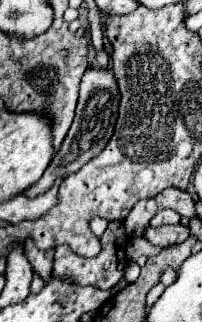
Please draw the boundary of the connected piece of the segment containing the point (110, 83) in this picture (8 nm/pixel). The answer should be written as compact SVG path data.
M108 68L88 70L80 82L80 98L78 98L78 106L76 106L76 116L68 130L68 136L64 138L62 148L54 154L44 176L36 184L32 184L24 194L36 196L36 194L46 192L58 178L66 178L66 176L78 172L88 160L98 156L106 148L108 140L112 138L116 118L118 118L118 102L120 102L120 94L118 94L118 84L116 84L116 78L112 76L112 70L108 70Z

